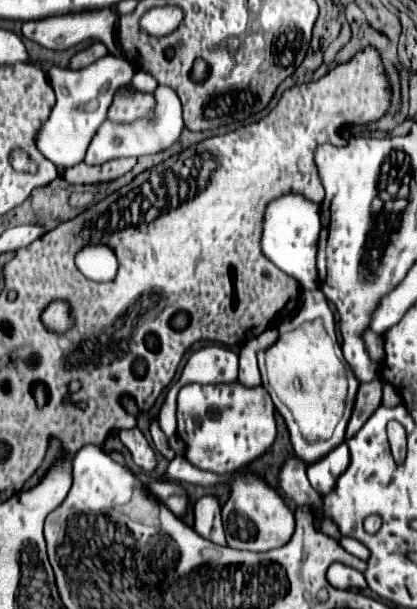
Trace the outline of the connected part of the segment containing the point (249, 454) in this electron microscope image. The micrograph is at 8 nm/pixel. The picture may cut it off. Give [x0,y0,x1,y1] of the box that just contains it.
[177,383,277,475]

